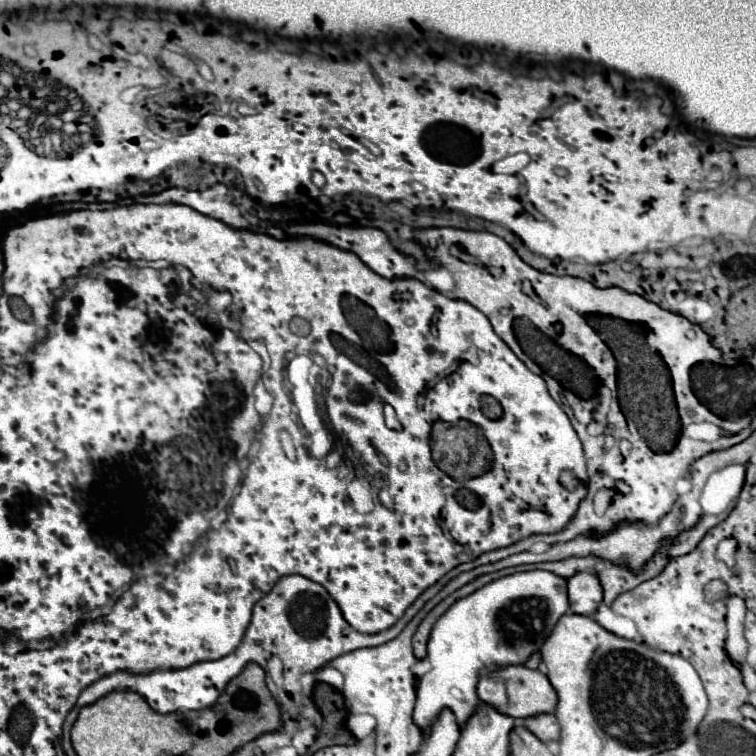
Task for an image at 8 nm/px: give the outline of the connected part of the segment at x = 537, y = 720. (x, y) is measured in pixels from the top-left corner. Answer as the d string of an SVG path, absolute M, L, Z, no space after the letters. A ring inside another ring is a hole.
M542 713L540 717L528 717L528 721L520 721L520 723L544 743L560 739L560 725L556 717L550 713Z

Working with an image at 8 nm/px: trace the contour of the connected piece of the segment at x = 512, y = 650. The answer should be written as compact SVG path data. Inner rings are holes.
M534 569L500 577L456 601L430 631L428 661L432 663L432 671L418 681L414 725L428 731L440 711L450 709L462 729L480 707L476 687L482 671L524 665L538 653L558 619L568 613L568 593L564 589L566 581L562 577ZM456 689L462 693L462 699L454 695Z

